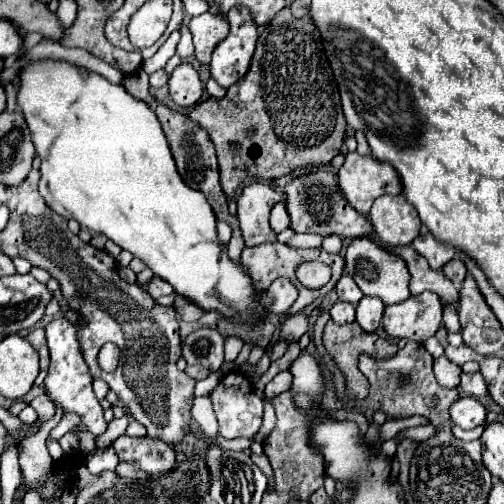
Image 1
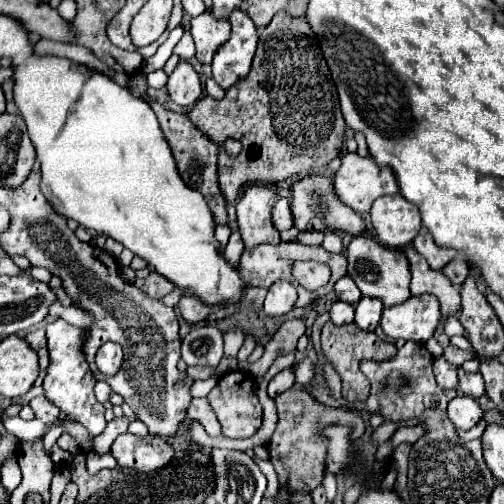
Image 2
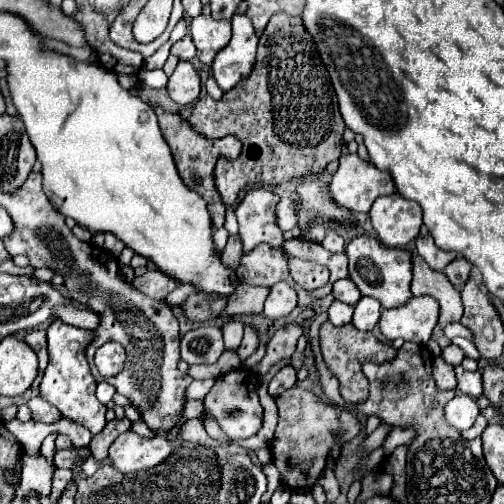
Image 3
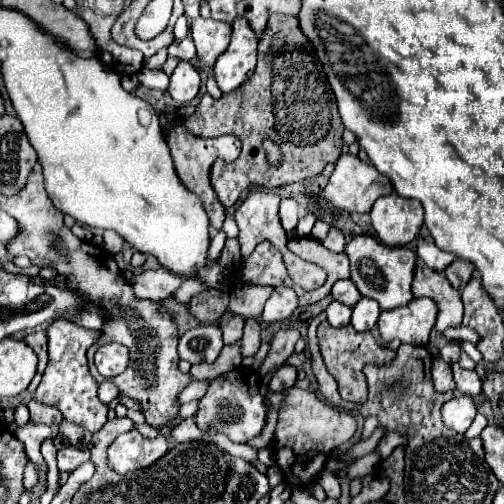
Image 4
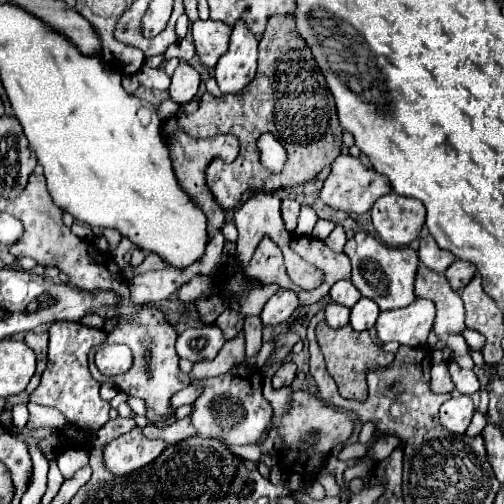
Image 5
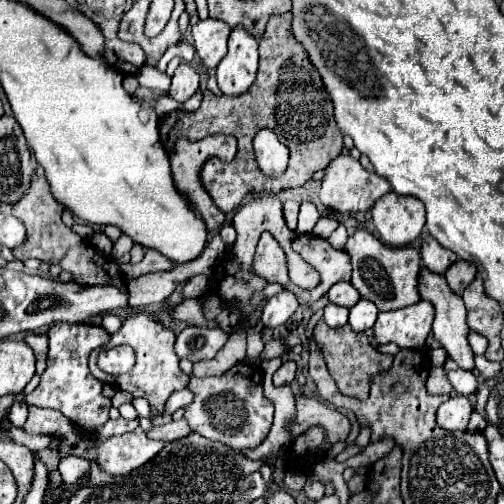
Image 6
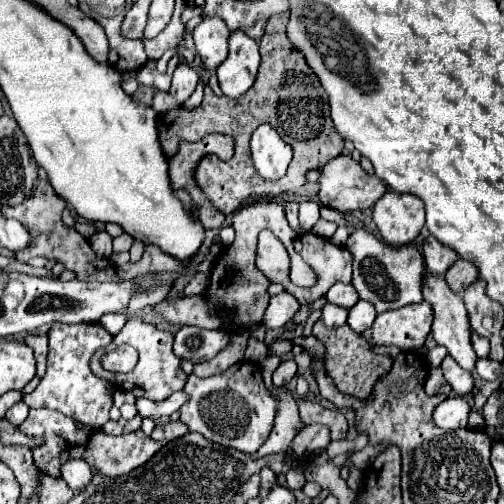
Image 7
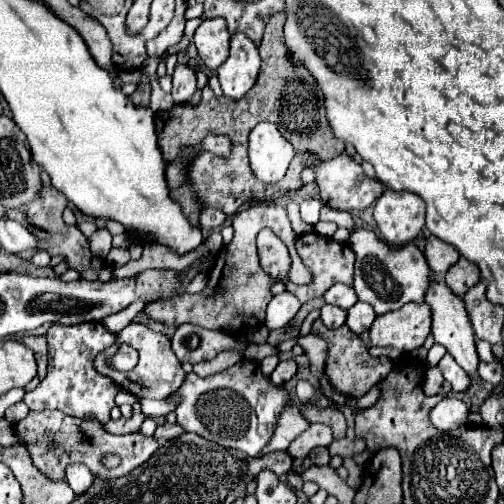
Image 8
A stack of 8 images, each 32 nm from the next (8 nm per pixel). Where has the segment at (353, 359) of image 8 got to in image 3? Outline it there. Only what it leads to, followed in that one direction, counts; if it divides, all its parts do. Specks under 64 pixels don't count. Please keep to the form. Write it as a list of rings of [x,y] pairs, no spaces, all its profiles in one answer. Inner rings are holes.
[[[324,322],[320,328],[320,344],[322,344],[322,356],[324,356],[326,364],[340,380],[342,398],[346,402],[354,402],[354,404],[364,402],[368,398],[368,380],[362,374],[362,364],[364,362],[382,364],[382,362],[388,362],[396,356],[396,348],[380,342],[372,332],[360,332],[358,328],[354,328],[354,324],[336,328],[330,322]]]

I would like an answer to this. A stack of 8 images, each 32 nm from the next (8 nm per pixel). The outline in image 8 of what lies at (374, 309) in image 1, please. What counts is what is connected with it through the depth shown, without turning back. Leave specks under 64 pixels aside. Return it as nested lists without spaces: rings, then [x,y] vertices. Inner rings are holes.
[[[356,302],[356,304],[348,310],[346,324],[348,324],[348,328],[350,328],[352,332],[362,334],[362,332],[366,332],[366,330],[372,326],[374,318],[376,318],[376,312],[374,312],[374,308],[372,308],[370,304]]]

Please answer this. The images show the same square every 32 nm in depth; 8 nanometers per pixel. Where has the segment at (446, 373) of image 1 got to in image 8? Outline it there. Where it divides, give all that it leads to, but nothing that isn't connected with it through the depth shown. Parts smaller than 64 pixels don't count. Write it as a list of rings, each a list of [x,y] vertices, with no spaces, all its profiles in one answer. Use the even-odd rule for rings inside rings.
[[[430,368],[426,372],[426,378],[424,378],[424,394],[426,396],[434,396],[434,394],[448,394],[452,388],[450,384],[444,380],[440,368]]]

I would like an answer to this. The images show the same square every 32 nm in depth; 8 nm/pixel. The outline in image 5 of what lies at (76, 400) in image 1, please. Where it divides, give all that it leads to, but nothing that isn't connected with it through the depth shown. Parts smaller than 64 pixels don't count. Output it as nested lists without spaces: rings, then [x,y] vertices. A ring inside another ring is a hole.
[[[54,322],[48,330],[50,342],[48,342],[48,366],[42,374],[40,386],[32,392],[30,402],[58,408],[68,422],[76,424],[82,430],[96,432],[102,428],[102,424],[108,422],[108,410],[110,404],[104,402],[98,394],[100,384],[90,376],[88,372],[88,352],[92,346],[98,346],[104,342],[106,332],[86,328],[78,322]]]

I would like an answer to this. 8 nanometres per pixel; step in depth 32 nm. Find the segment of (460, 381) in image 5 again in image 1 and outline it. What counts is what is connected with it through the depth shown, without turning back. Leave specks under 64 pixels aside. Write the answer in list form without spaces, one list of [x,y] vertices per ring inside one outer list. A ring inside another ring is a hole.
[[[476,372],[476,374],[462,374],[460,390],[466,396],[474,396],[474,398],[484,398],[488,394],[488,386],[486,386],[484,376],[480,372]]]

